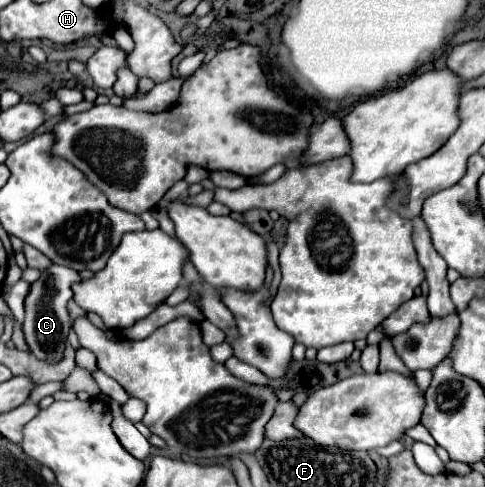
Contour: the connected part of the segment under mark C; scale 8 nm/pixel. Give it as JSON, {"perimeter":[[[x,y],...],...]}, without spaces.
{"perimeter":[[[51,265],[41,271],[41,277],[31,283],[29,293],[25,297],[25,323],[23,323],[23,333],[25,333],[25,343],[29,351],[43,361],[57,363],[63,357],[67,333],[71,329],[71,319],[67,313],[67,301],[73,297],[71,283],[79,281],[79,273],[61,267],[61,265]]]}

